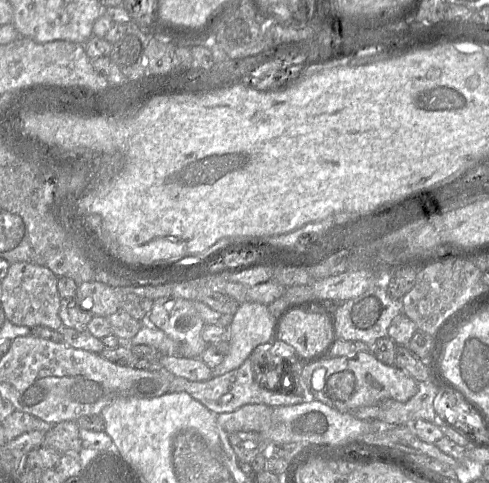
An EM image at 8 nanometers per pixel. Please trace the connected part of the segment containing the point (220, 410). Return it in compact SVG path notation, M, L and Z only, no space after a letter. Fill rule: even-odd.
M249 358L245 360L239 368L229 371L223 375L213 376L211 379L203 382L194 382L182 377L176 377L164 367L159 371L159 374L168 380L168 392L186 392L195 400L203 404L216 416L224 413L234 412L240 407L249 404L264 404L266 406L275 408L281 406L292 406L315 400L308 392L306 387L302 384L300 376L298 378L297 387L298 390L302 391L301 394L296 394L294 392L292 393L290 389L288 394L262 388L255 380L252 364Z

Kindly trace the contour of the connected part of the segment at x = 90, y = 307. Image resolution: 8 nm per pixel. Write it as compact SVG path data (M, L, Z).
M91 280L78 285L75 300L93 316L108 317L120 308L121 295L111 286Z

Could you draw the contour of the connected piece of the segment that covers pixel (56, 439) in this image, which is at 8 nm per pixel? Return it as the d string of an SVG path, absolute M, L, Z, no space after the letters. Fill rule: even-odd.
M63 421L52 424L44 434L41 446L53 449L59 454L81 456L83 446L79 437L79 428L75 421Z

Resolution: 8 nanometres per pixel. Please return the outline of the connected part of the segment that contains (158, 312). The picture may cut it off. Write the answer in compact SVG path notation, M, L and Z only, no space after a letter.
M163 297L153 301L151 312L147 315L149 324L151 323L162 330L168 337L182 345L182 357L200 358L207 344L202 338L204 321L197 312L193 301Z

